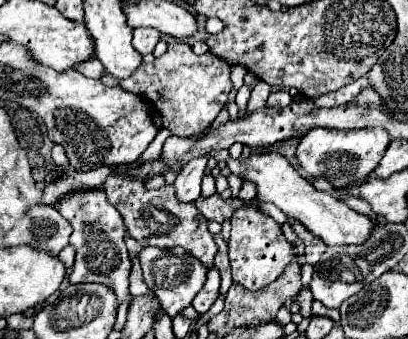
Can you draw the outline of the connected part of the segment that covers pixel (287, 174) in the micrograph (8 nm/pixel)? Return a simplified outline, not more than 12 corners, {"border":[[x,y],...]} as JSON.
{"border":[[280,153],[228,157],[326,245],[360,245],[374,221],[316,191]]}

